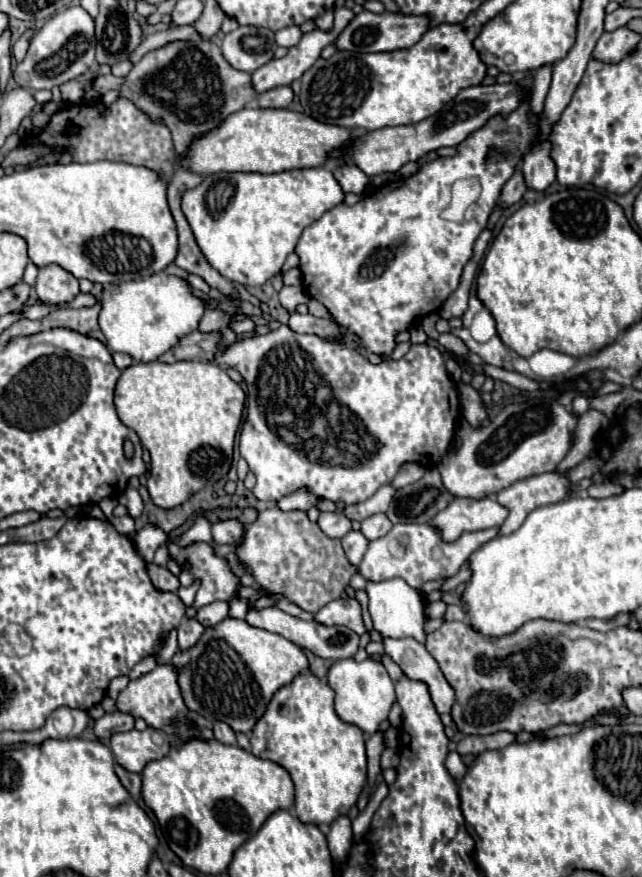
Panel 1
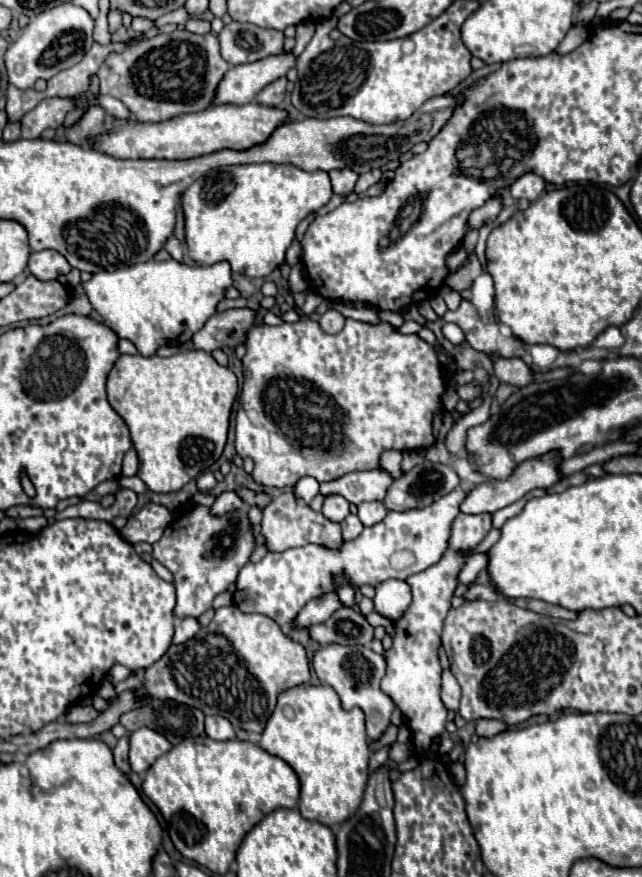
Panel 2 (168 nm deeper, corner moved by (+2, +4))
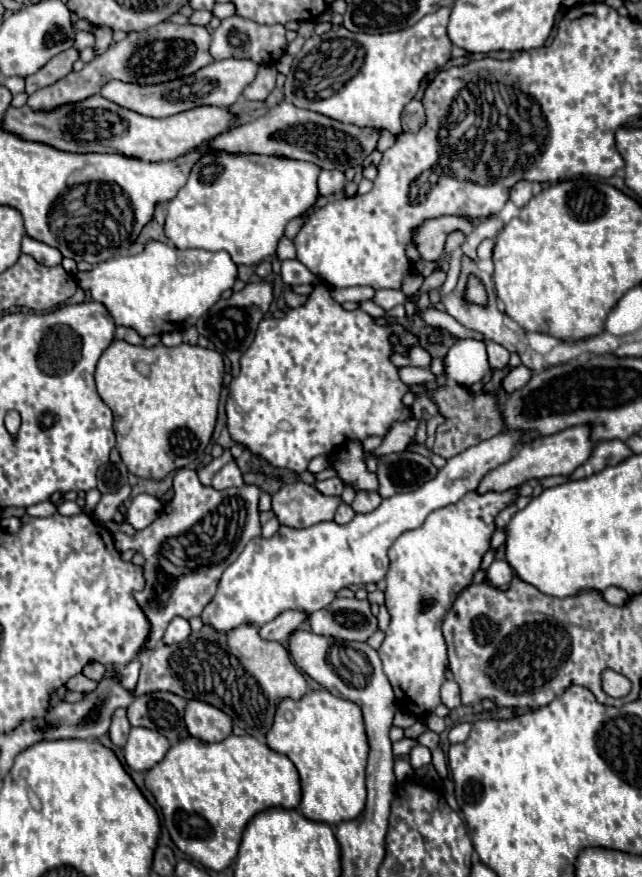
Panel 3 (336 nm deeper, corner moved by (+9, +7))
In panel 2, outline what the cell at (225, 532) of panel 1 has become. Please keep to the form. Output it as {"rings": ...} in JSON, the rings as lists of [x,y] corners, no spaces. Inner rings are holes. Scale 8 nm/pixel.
{"rings":[[[227,490],[227,492],[219,494],[219,496],[217,496],[217,500],[215,500],[215,504],[211,506],[213,514],[217,514],[217,516],[227,514],[227,512],[237,510],[237,508],[243,508],[243,500],[237,496],[237,492],[235,492],[235,490]]]}

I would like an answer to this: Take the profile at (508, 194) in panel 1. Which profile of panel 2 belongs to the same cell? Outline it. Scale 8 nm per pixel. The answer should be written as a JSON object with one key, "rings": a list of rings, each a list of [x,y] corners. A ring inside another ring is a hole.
{"rings":[[[491,198],[485,206],[473,210],[473,212],[469,214],[469,218],[467,218],[469,230],[479,230],[481,226],[491,224],[491,222],[497,218],[499,212],[501,212],[501,200],[499,200],[499,198]]]}

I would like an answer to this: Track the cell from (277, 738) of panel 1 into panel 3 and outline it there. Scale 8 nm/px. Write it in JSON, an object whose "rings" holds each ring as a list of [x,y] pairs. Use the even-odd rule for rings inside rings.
{"rings":[[[326,689],[310,691],[302,699],[282,699],[274,723],[270,731],[266,733],[266,745],[276,751],[286,755],[294,767],[300,773],[300,785],[302,785],[302,801],[300,801],[300,811],[304,817],[312,821],[322,821],[328,825],[338,825],[342,821],[354,819],[360,815],[366,803],[366,757],[368,757],[368,739],[364,733],[364,721],[362,721],[362,711],[356,703],[334,697]]]}

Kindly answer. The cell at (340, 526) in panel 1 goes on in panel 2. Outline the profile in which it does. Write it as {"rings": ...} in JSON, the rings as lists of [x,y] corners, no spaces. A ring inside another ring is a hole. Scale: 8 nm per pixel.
{"rings":[[[331,494],[331,496],[325,496],[325,502],[323,502],[323,514],[333,520],[333,522],[343,522],[343,518],[349,514],[349,502],[339,496],[339,494]]]}

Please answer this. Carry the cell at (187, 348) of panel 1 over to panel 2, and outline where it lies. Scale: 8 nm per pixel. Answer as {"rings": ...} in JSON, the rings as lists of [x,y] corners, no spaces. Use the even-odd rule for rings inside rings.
{"rings":[[[231,308],[213,314],[207,324],[193,336],[195,348],[213,352],[215,348],[237,348],[247,342],[247,332],[253,328],[257,310]]]}

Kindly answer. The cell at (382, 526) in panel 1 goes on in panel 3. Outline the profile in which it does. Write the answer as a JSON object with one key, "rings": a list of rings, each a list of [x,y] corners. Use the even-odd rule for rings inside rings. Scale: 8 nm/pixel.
{"rings":[[[358,491],[356,493],[356,499],[354,499],[354,503],[352,503],[352,509],[356,511],[356,513],[372,513],[378,505],[380,505],[380,495],[378,493],[374,493],[374,491]]]}

